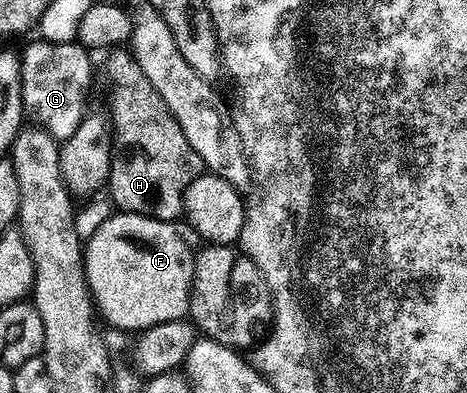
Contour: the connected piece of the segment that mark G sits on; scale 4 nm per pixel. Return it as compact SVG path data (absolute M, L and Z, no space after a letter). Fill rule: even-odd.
M36 38L26 49L21 49L18 69L22 83L22 111L59 142L72 138L82 121L82 88L90 84L90 56L91 53L77 42L54 43L43 38Z

